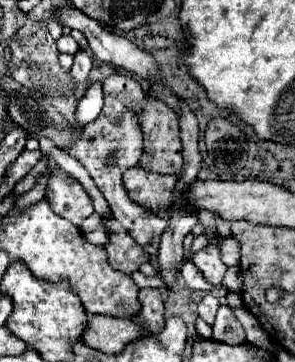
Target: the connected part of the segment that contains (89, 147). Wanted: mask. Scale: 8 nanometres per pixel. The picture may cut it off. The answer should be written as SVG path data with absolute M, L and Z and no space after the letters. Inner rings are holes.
M122 73L110 75L104 81L102 113L98 115L96 121L92 121L84 127L80 139L66 153L76 157L86 167L86 171L94 179L96 187L106 197L114 219L122 223L122 227L130 233L130 237L150 257L156 257L160 237L170 227L170 221L164 215L160 217L156 213L142 211L140 205L136 205L128 199L126 191L122 187L122 173L130 167L136 167L140 157L142 157L142 129L140 129L140 123L138 123L138 111L142 111L142 107L144 107L144 91L142 91L140 83L130 75L122 75ZM110 159L114 159L114 161L110 163Z

